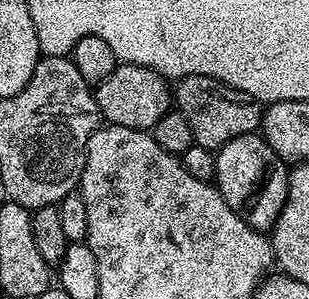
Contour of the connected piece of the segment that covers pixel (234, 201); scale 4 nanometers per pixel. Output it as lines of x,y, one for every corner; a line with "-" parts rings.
259,132
238,135
222,148
215,150
216,175
214,184
222,199
246,224
261,231
271,230
286,203
289,166
270,147

